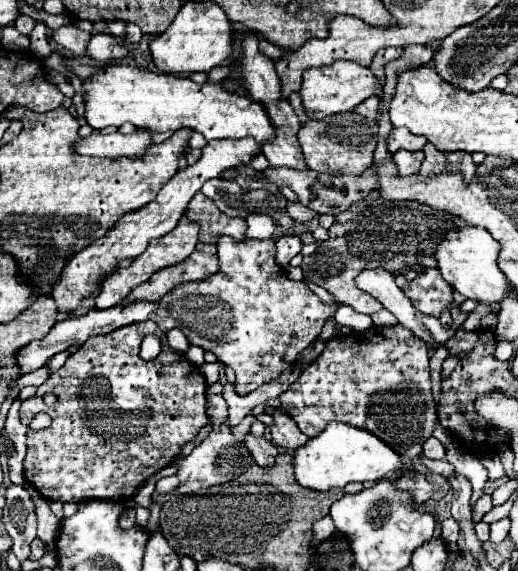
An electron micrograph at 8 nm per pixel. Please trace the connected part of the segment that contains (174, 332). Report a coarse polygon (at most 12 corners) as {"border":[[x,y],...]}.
{"border":[[179,329],[167,331],[169,347],[185,353],[187,337]]}

